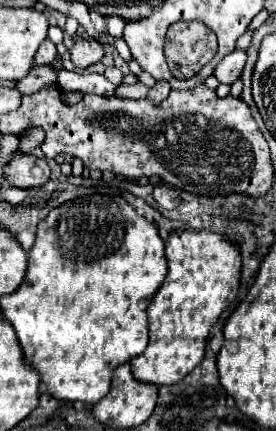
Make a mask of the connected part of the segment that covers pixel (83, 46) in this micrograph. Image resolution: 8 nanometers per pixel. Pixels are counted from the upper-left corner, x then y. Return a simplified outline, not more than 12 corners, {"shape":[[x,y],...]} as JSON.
{"shape":[[79,39],[71,47],[71,63],[79,69],[101,61],[99,39]]}

